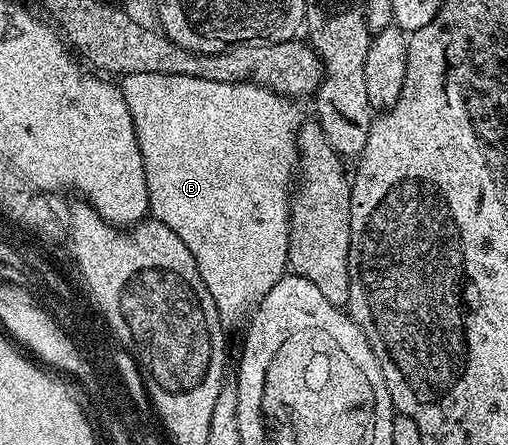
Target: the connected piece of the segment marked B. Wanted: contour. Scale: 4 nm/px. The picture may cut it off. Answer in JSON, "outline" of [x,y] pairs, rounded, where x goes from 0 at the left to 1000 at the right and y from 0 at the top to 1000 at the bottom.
{"outline":[[[258,164],[236,180],[234,193],[250,227],[250,245],[258,245],[258,272],[266,281],[274,344],[281,344],[281,380],[289,398],[289,434],[293,436],[293,483],[321,506],[329,506],[329,515],[337,515],[337,524],[344,524],[344,533],[352,533],[352,542],[360,542],[360,551],[376,560],[376,578],[384,578],[392,622],[400,622],[400,640],[407,640],[407,658],[415,658],[415,676],[423,676],[423,694],[431,694],[435,726],[445,739],[459,739],[474,715],[480,719],[506,683],[518,676],[518,667],[526,667],[526,658],[533,658],[541,631],[549,631],[565,613],[569,449],[585,373],[585,294],[596,274],[593,249],[585,243],[587,234],[567,213],[551,213],[530,196],[510,193],[508,187],[400,182],[392,173],[323,169],[321,164]]]}

